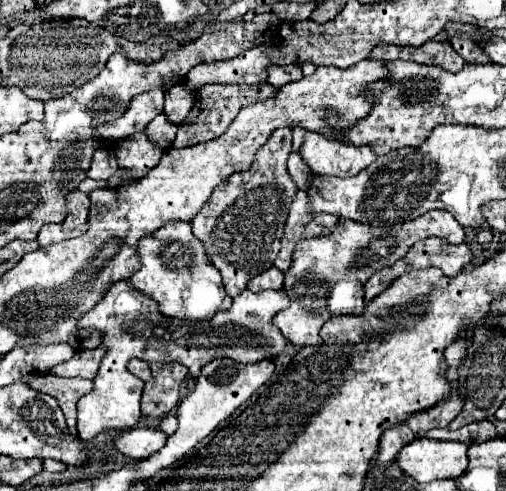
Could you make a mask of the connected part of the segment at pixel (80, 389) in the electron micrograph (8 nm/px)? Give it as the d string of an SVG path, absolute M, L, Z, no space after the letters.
M44 374L44 376L34 376L30 380L30 386L36 388L38 392L50 394L58 400L68 430L74 438L78 438L76 432L76 402L82 398L82 394L88 394L94 388L94 380L88 378L60 378L60 376L52 376L52 374Z

